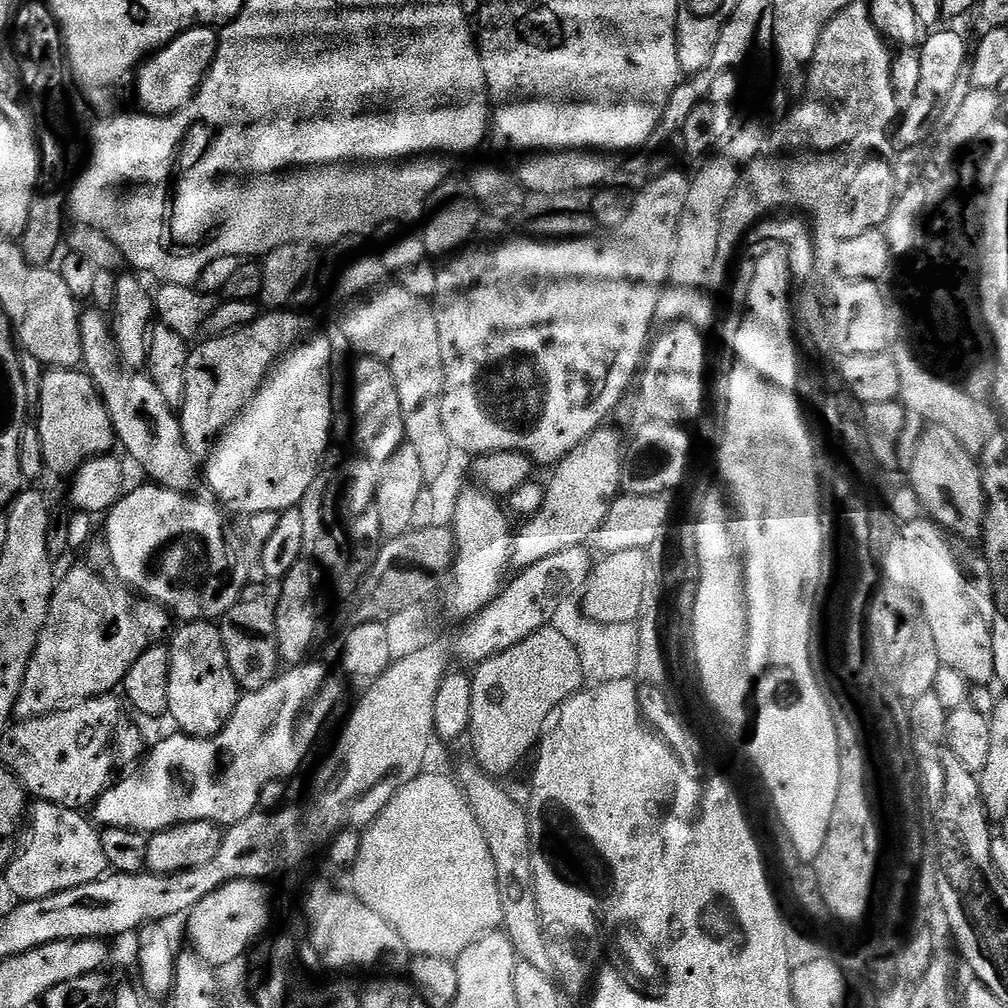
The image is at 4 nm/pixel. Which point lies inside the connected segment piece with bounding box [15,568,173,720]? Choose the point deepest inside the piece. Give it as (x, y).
(93, 633)

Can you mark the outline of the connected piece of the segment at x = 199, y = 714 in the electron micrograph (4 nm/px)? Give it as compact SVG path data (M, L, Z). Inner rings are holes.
M188 622L170 644L172 653L171 719L181 724L189 736L221 735L240 704L240 680L232 669L228 644L212 622Z

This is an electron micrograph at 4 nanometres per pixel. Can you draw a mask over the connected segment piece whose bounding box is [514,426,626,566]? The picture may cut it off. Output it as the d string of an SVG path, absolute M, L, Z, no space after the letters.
M611 426L595 432L586 442L576 447L565 460L555 465L552 485L546 488L546 502L539 515L519 529L515 541L514 556L521 565L537 564L562 550L587 545L602 526L606 514L616 497L621 495L620 475L624 469L625 445L620 445L620 436Z

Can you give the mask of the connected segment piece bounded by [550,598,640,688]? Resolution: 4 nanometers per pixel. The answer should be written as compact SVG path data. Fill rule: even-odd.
M573 598L564 601L554 614L551 627L563 634L578 651L579 662L582 663L582 672L587 688L597 688L606 682L631 680L635 677L640 653L639 630L636 624L619 623L611 625L596 623L589 619L583 611L583 600Z

